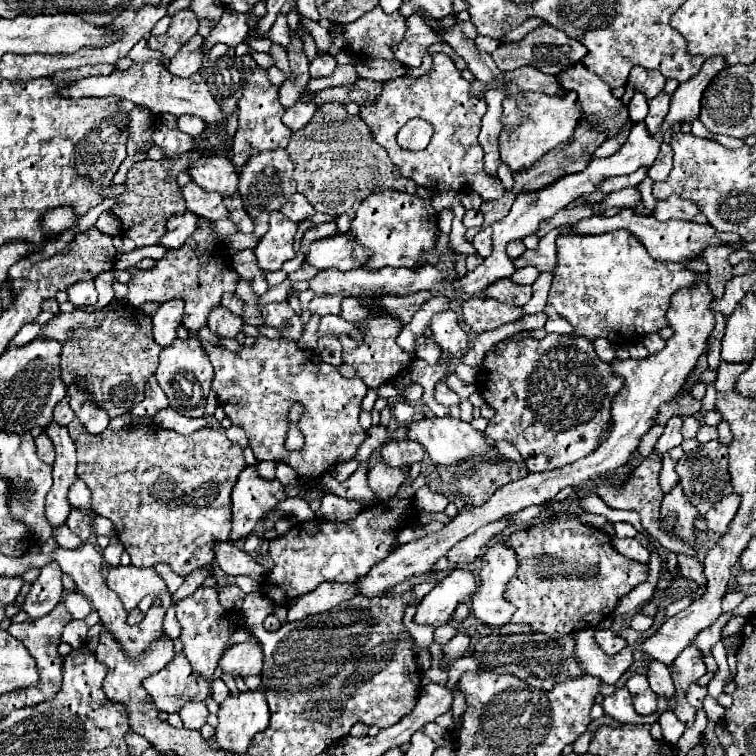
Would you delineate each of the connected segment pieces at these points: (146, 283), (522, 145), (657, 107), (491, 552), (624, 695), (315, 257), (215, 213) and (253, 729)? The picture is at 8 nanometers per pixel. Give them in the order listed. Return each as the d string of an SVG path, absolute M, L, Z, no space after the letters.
M204 220L196 234L184 242L182 248L170 250L162 260L156 262L156 268L150 272L138 272L128 282L126 300L132 306L140 306L144 302L168 302L172 298L182 298L186 302L186 318L184 326L192 332L198 332L208 322L208 312L220 306L224 292L232 292L236 288L236 280L240 276L232 268L230 256L222 244L222 240L212 234L210 224Z
M568 92L564 98L546 96L546 94L516 94L512 98L504 98L504 110L500 116L502 132L500 132L500 154L502 162L510 168L512 174L530 168L540 156L548 150L566 144L572 136L572 130L578 124L578 108L576 108L576 92Z
M668 80L666 82L666 86L664 86L664 90L656 96L656 98L652 98L652 100L648 100L648 106L650 106L650 112L648 112L648 116L646 116L646 126L648 126L648 130L654 134L656 130L658 130L658 126L662 124L662 120L664 120L664 116L668 114L668 108L670 108L670 98L672 98L672 94L674 94L674 90L678 88L678 84L680 82L676 82L676 80Z
M498 540L492 546L488 546L486 554L482 556L480 586L478 586L476 594L472 596L472 612L480 622L486 622L490 626L504 626L510 622L510 616L514 614L514 604L504 600L504 586L516 574L516 568L518 568L516 552L512 552L512 548L508 548L506 540Z
M618 688L614 694L606 696L602 702L602 708L614 720L624 720L630 724L653 724L658 721L656 712L648 716L636 714L632 706L632 694L628 692L628 688Z
M336 234L332 238L316 240L310 244L304 264L314 266L316 270L336 268L340 272L360 268L368 260L370 250L350 242L348 234Z
M188 182L186 186L180 188L180 194L186 200L186 208L194 214L198 214L200 218L206 218L210 222L220 220L220 218L228 218L228 210L222 204L222 196L220 194L210 194L206 190L202 190L198 184Z
M264 688L242 692L238 698L228 696L218 710L218 726L214 744L232 754L246 754L252 738L268 728L270 710L264 698Z

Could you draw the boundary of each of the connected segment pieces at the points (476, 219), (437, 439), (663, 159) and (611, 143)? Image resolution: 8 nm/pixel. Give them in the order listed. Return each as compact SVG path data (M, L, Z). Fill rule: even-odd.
M466 210L466 216L464 216L466 228L482 228L482 222L484 222L482 210Z
M422 418L408 424L408 438L420 442L428 452L430 460L440 466L458 466L466 456L500 456L498 448L486 442L486 436L478 430L474 430L468 422L462 422L460 418Z
M664 142L660 146L660 152L658 152L658 158L654 160L654 164L648 168L648 178L654 180L654 182L660 182L660 180L666 180L668 174L672 170L672 146L668 142Z
M631 119L628 120L624 130L618 134L618 136L613 136L610 139L607 139L593 154L592 159L609 157L614 154L622 144L626 141L628 134L630 132L633 122Z

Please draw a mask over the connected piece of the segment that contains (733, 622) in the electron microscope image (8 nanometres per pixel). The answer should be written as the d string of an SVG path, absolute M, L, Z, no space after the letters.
M732 616L730 622L726 624L726 628L722 630L722 636L726 638L726 636L730 636L730 634L742 632L742 626L744 626L744 624L746 624L746 618L744 618L744 616Z

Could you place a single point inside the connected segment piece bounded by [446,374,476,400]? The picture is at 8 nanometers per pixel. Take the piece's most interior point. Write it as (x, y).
(463, 390)

